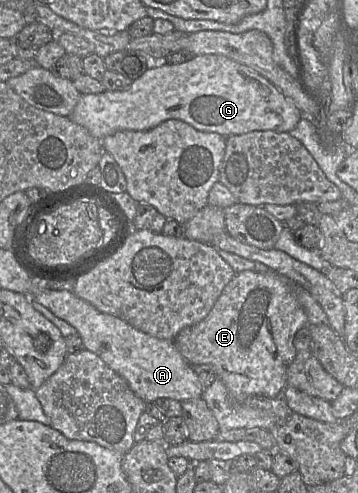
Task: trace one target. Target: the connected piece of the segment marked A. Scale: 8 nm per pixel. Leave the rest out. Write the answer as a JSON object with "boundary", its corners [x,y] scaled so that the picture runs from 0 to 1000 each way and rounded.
{"boundary":[[[126,586],[84,602],[201,659],[226,684],[237,708],[279,724],[408,817],[447,807],[500,815],[564,807],[575,787],[536,742],[503,718],[486,690],[444,688],[394,673],[324,641],[279,633],[190,588]]]}

